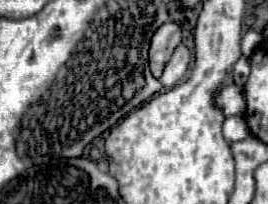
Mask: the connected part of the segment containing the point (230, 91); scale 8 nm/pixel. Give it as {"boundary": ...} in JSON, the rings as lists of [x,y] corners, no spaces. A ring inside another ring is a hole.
{"boundary":[[[226,84],[214,94],[214,106],[224,114],[224,116],[236,116],[242,114],[246,108],[242,88],[236,84]]]}

